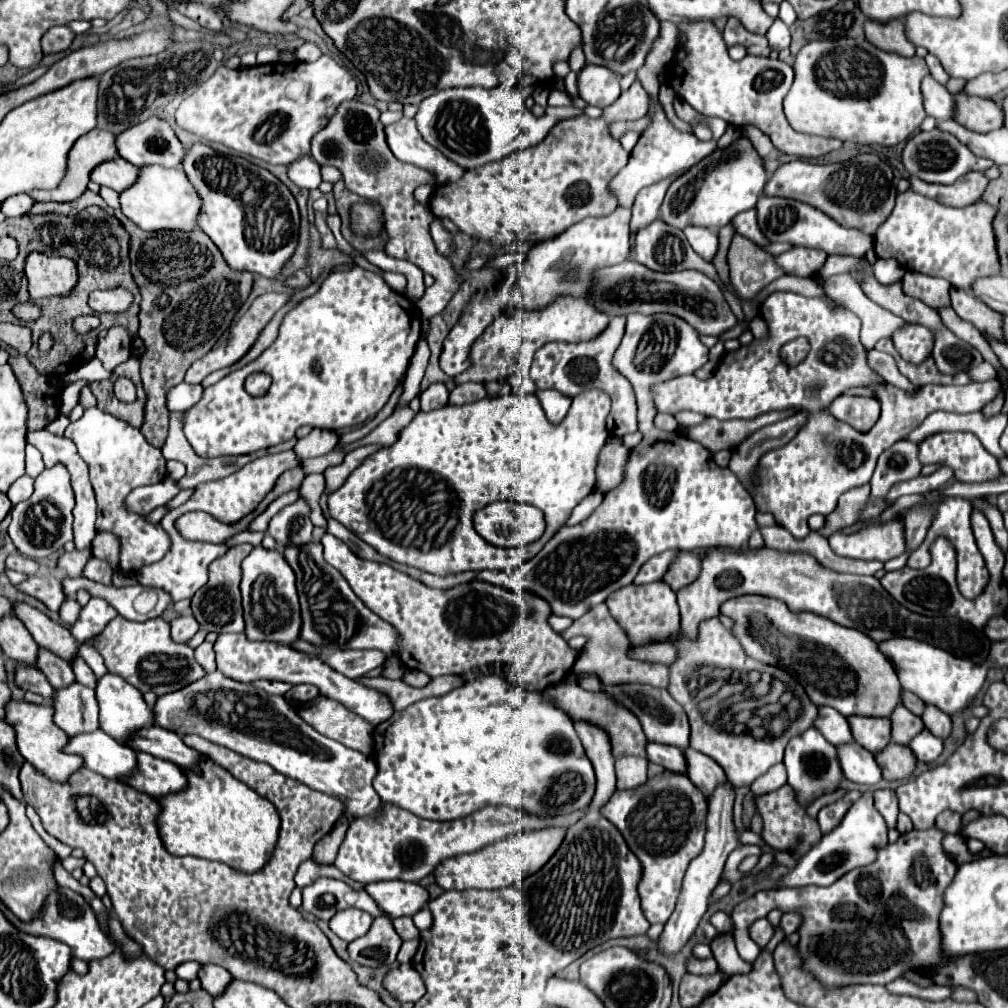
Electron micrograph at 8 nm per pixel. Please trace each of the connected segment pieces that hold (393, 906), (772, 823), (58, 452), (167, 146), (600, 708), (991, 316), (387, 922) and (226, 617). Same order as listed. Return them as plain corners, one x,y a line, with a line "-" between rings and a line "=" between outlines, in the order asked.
372,882
364,890
390,918
412,916
428,902
428,892
414,882
=
786,784
776,792
756,796
754,804
760,816
764,818
764,832
760,832
760,836
768,846
778,848
778,850
788,850
800,858
808,848
812,848
812,844
818,844
822,836
818,822
808,816
806,808
800,808
800,804
796,804
796,792
792,792
792,786
=
48,430
28,432
28,440
26,442
36,446
42,452
46,468
52,468
56,464
64,464
66,466
66,470
70,472
70,478
72,478
74,494
76,494
76,508
74,510
80,510
80,512
90,510
90,512
94,512
96,498
94,498
92,484
88,480
88,466
78,456
74,442
68,440
68,438
54,436
=
150,116
148,120
116,134
116,150
124,160
138,168
146,164
178,168
184,156
184,146
174,130
158,116
=
564,680
556,686
546,688
544,692
546,696
550,696
558,708
564,708
564,712
568,712
574,720
586,720
592,722
596,726
600,726
602,730
606,730
610,734
610,742
612,742
612,752
614,756
620,754
636,754
636,756
646,756
644,748
646,748
646,736
642,732
642,726
638,722
638,718
634,714
630,714
626,708
618,706
614,700
610,700
602,690
600,692
586,692
578,686
578,682
574,680
=
952,288
950,298
952,298
954,312
962,320
972,322
980,332
992,334
994,338
1004,338
1002,336
1002,316
1000,316
1000,312
994,312
984,302
974,298
970,292
960,290
960,288
=
386,916
374,918
366,936
348,944
348,954
354,962
378,968
390,966
396,960
402,938
396,934
392,920
=
238,544
208,566
208,582
192,598
192,612
200,628
218,634
244,632
244,618
240,604
240,564
250,554
250,550
252,550
250,544

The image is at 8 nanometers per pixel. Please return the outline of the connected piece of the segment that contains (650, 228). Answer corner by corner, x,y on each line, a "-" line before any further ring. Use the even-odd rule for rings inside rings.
654,220
652,224
648,224
646,228
642,228
638,234
636,234
636,240
634,240
634,248
630,250
630,258
644,264
646,268
650,270
656,270
656,272
676,272
676,270
686,270
686,268
694,268
694,270
700,270
704,272
708,278
714,278
718,284
720,284
720,290
722,290
725,300
728,302
732,312
737,316
738,323
744,321
744,314
741,307
740,299
733,294
731,294
724,286
724,282
720,280
716,268
702,260
694,250
692,246
688,244
686,236
682,234
682,230
678,228
672,228
668,224
664,224
662,220

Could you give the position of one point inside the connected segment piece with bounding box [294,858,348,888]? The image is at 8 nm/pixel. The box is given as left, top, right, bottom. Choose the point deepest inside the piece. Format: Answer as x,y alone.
309,871

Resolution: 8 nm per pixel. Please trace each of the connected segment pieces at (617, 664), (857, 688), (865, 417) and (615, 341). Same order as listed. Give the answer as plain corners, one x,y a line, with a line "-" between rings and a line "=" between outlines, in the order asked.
598,604
596,608
590,608
582,618
574,620
570,628
562,630
560,636
564,640
570,640
574,636
584,636
586,644
576,660
576,672
594,672
600,676
602,684
624,684
624,682
640,682
640,684
650,684
656,688
666,688
668,686
668,668
664,664
654,664
654,662
638,662
630,660
626,656
626,650
630,646
628,636
622,632
618,622
610,616
606,604
=
758,594
730,598
722,604
720,612
734,622
732,634
744,648
746,656
770,666
778,666
788,674
792,672
792,676
804,686
808,698
816,706
836,708
844,716
890,716
892,710
900,704
902,686
898,682
896,670
878,650
878,644
866,634
844,628
840,624
832,624
832,620
824,620
822,616
812,616
812,612
792,612
782,600
=
838,396
828,412
840,420
850,424
860,432
868,432
876,420
880,418
880,402
876,398
858,398
858,396
=
612,318
608,328
604,328
604,332
600,332
596,340
574,342
574,344
570,342
546,344
544,348
540,348
540,352
536,352
530,368
530,378
534,380
536,388
552,388
568,398
574,398
576,394
588,388
600,388
608,392
612,400
612,408
610,408
606,426
612,436
624,436
628,432
636,432
636,424
638,424
634,390
630,382
624,376
620,376
612,366
612,356
624,336
624,326
626,326
626,318

